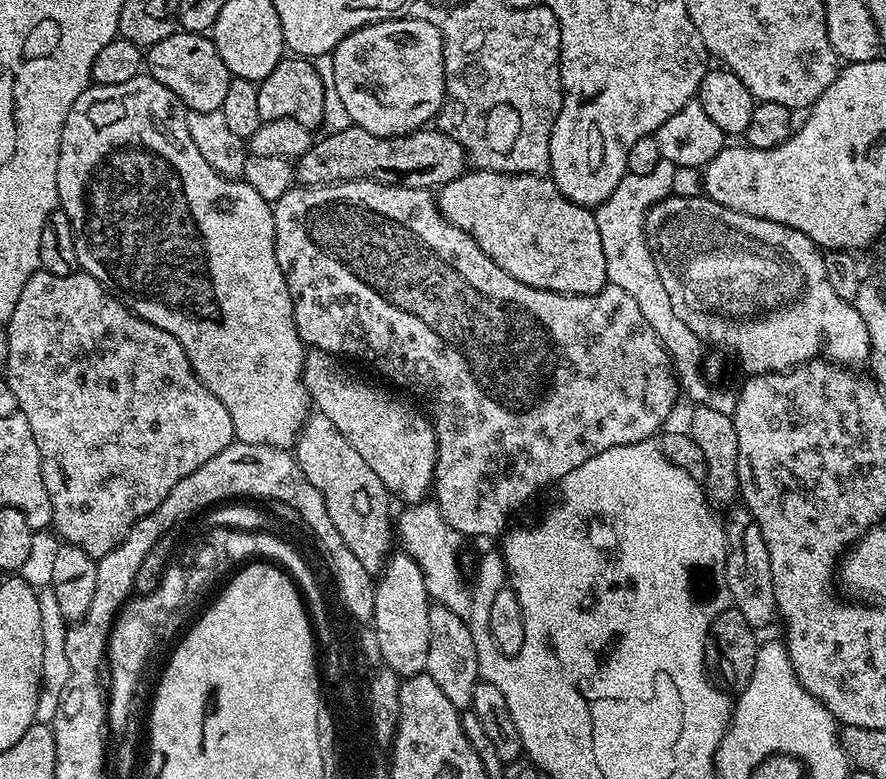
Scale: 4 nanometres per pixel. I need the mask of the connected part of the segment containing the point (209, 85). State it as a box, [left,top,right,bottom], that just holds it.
[146,30,233,112]

